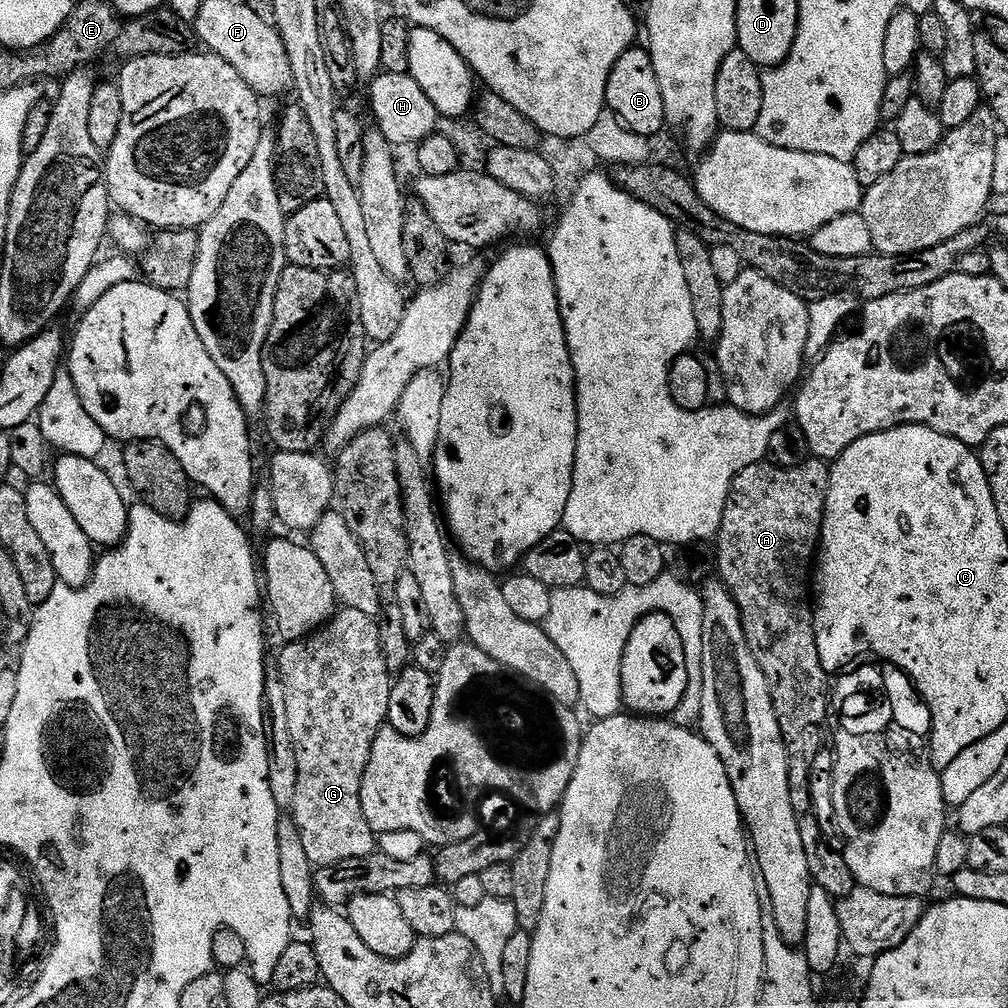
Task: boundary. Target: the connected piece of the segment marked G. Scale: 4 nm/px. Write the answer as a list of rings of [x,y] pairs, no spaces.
[[[344,608],[325,627],[283,647],[278,671],[282,686],[286,686],[286,719],[290,721],[290,738],[294,738],[294,754],[298,754],[298,795],[290,815],[298,826],[298,834],[302,834],[302,847],[316,868],[334,866],[350,858],[366,858],[377,851],[378,836],[366,822],[366,814],[362,814],[362,778],[374,738],[378,738],[388,718],[394,679],[382,654],[380,624],[362,614],[362,610]]]

